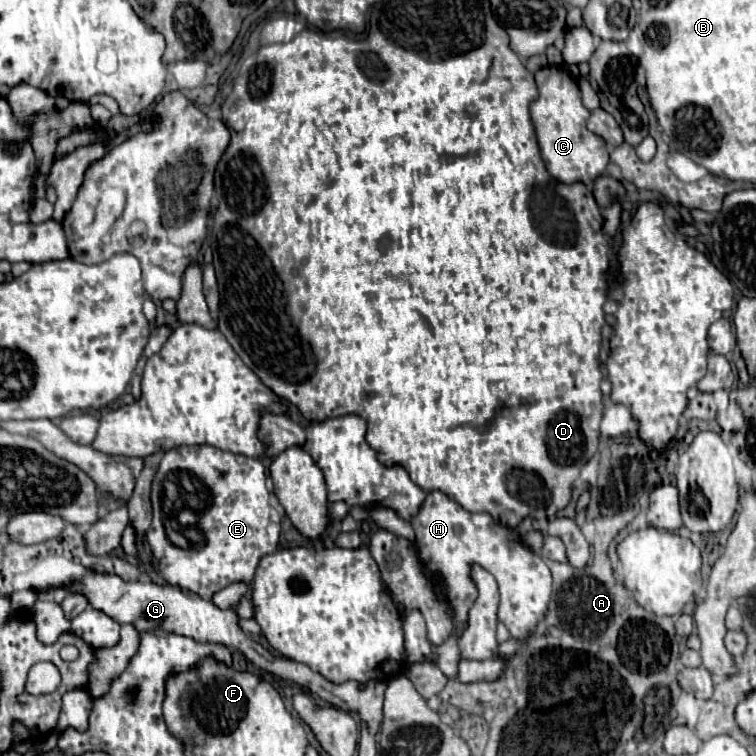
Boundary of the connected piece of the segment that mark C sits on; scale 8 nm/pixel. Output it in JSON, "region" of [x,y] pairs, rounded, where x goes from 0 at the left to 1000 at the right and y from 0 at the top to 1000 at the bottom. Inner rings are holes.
{"region":[[[722,87],[709,95],[709,114],[714,124],[701,138],[701,153],[725,228],[746,243],[770,241],[775,246],[783,246],[783,241],[804,220],[804,198],[802,188],[775,169],[780,148],[770,138],[765,111],[738,87]]]}

